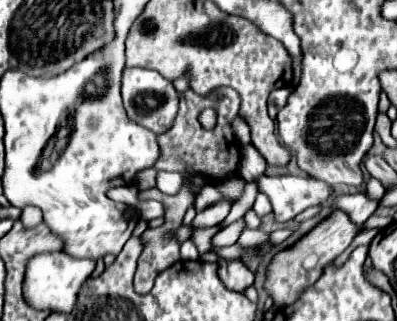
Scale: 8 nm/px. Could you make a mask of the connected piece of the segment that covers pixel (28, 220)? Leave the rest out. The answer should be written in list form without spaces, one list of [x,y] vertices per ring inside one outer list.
[[[26,206],[24,208],[24,212],[22,212],[22,224],[26,226],[26,228],[36,228],[38,224],[42,224],[44,222],[44,218],[42,218],[42,210],[38,210],[36,206]]]

